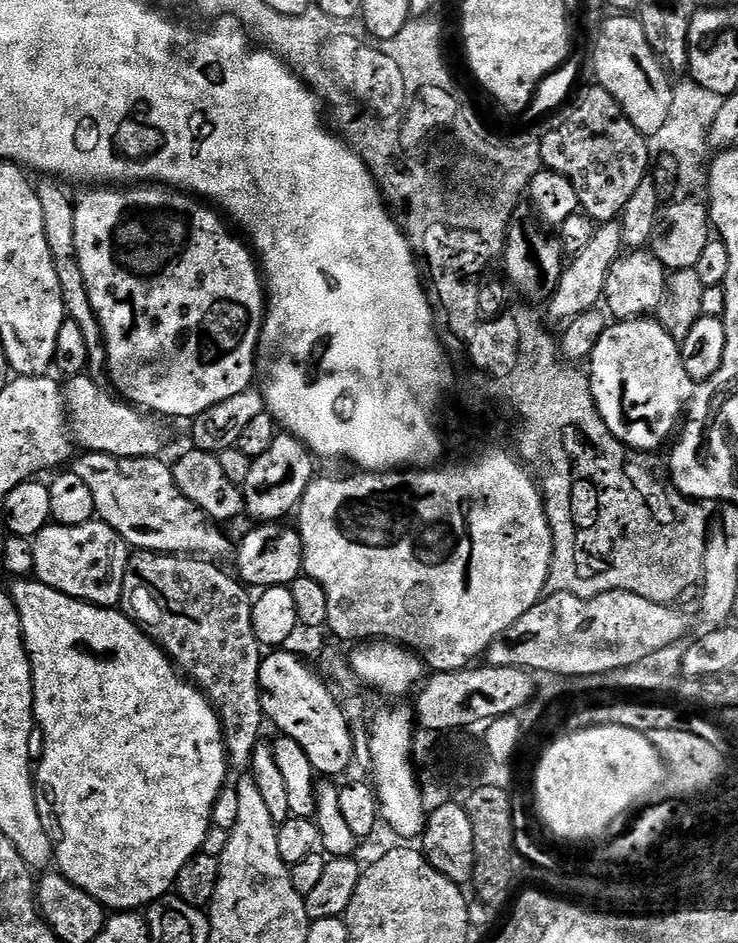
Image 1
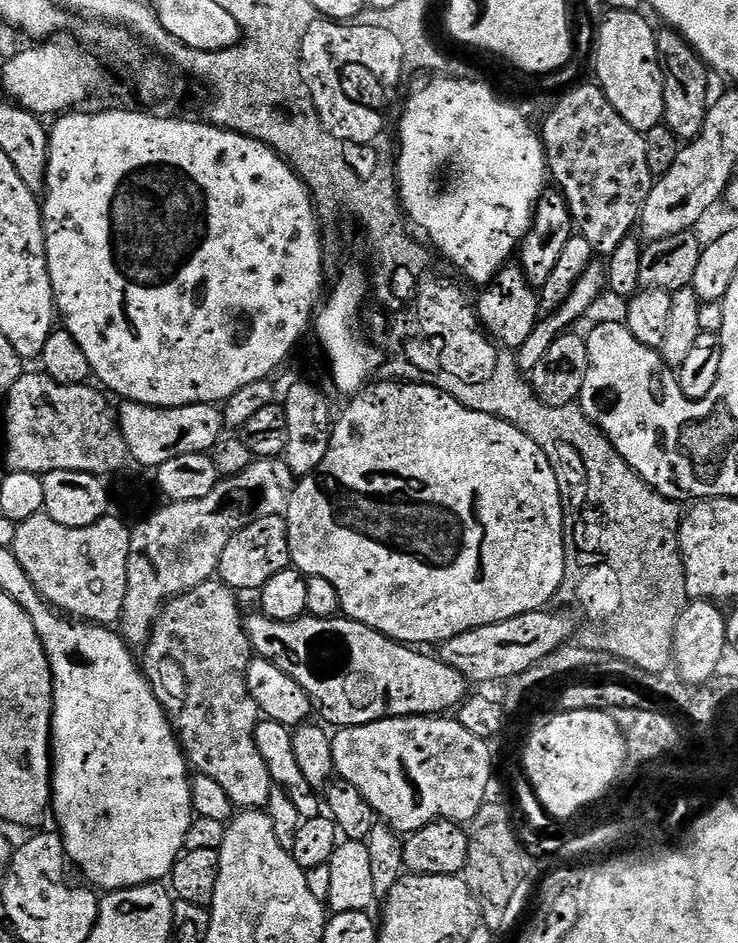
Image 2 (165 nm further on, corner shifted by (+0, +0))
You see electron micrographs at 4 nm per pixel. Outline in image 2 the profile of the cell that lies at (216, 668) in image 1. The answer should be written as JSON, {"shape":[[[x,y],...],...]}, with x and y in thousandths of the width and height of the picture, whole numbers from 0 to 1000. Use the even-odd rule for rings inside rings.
{"shape":[[[289,613],[226,637],[206,665],[206,676],[194,688],[192,712],[201,718],[206,735],[222,750],[222,758],[232,766],[256,811],[270,822],[290,825],[290,829],[312,842],[312,850],[321,858],[358,859],[366,850],[371,832],[347,790],[347,772],[352,769],[355,756],[336,731],[336,707],[341,705],[344,692],[331,667],[333,653],[325,650],[320,632],[321,629],[302,615]]]}

